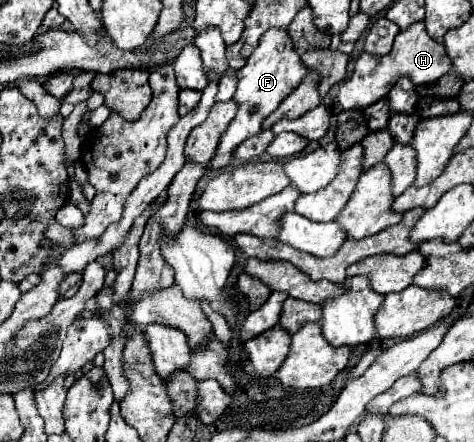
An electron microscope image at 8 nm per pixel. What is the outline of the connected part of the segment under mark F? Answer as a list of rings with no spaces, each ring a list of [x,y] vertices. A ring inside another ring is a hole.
[[[270,28],[264,32],[264,36],[260,38],[260,44],[256,46],[256,50],[250,54],[248,62],[244,68],[238,70],[238,88],[234,94],[234,100],[238,102],[238,114],[236,118],[230,122],[230,126],[226,128],[226,132],[220,138],[216,156],[212,158],[210,166],[212,168],[222,168],[226,164],[230,164],[232,160],[232,150],[244,142],[246,138],[258,134],[262,128],[262,120],[280,106],[280,102],[304,80],[304,76],[310,72],[310,68],[306,68],[306,64],[302,62],[300,54],[294,48],[294,42],[288,34],[288,30],[282,28]]]

